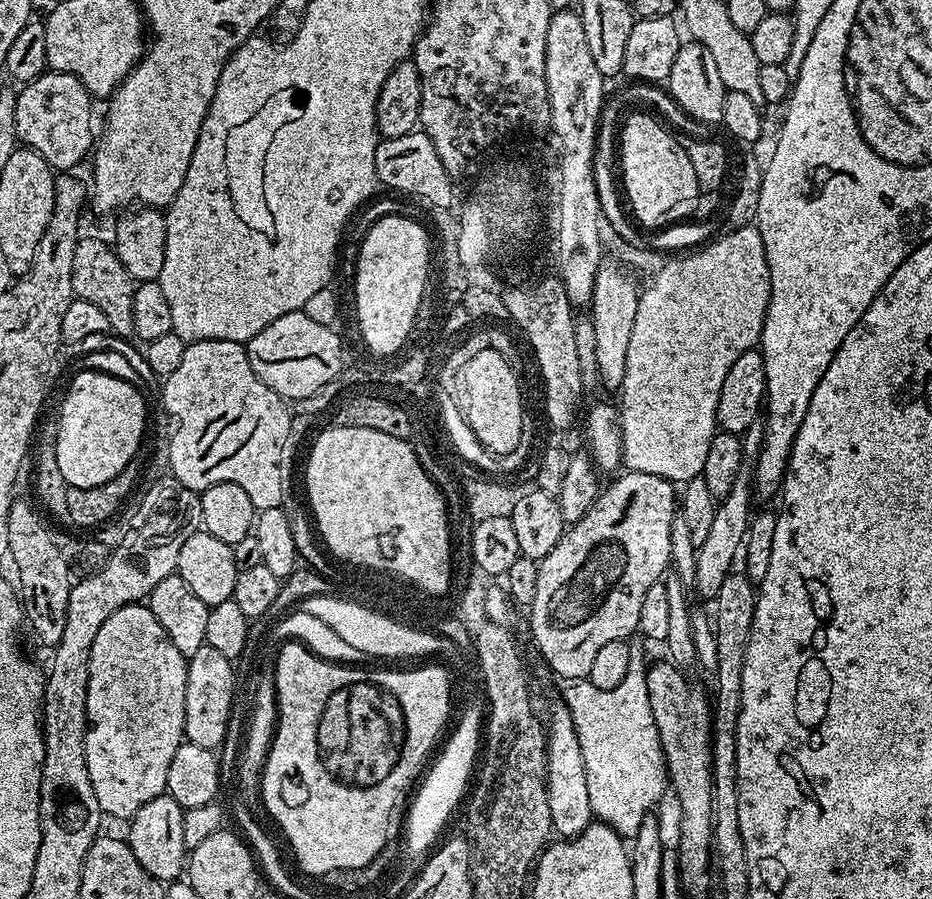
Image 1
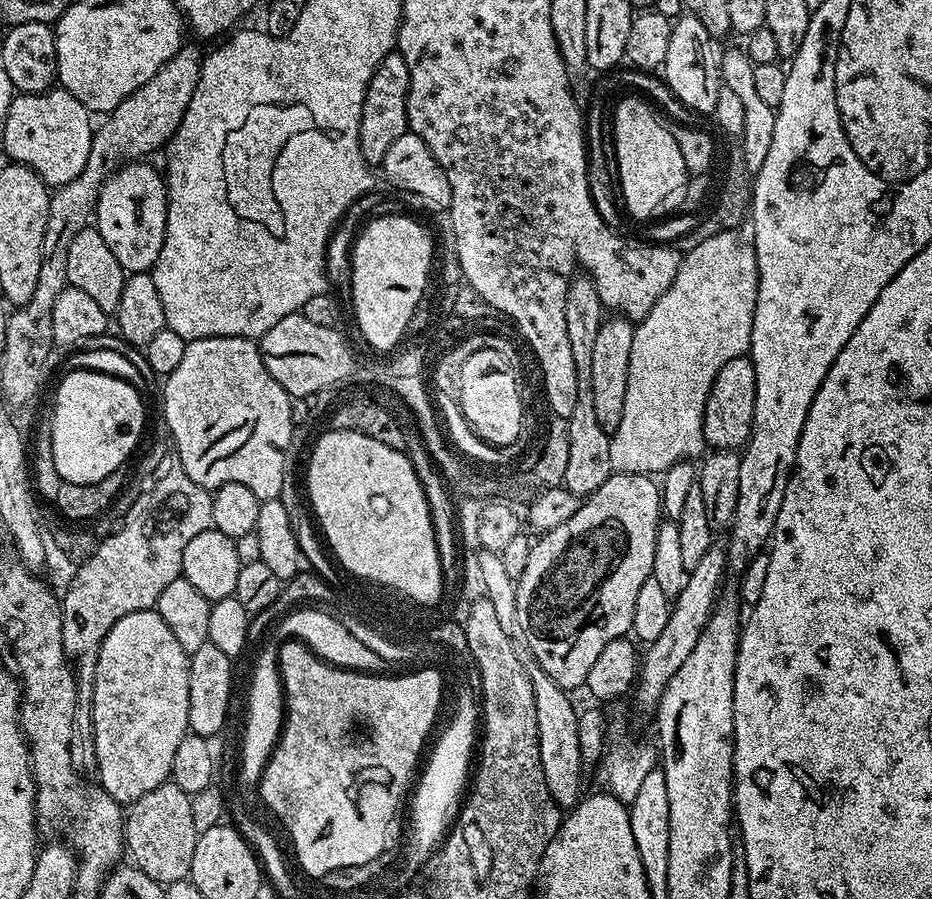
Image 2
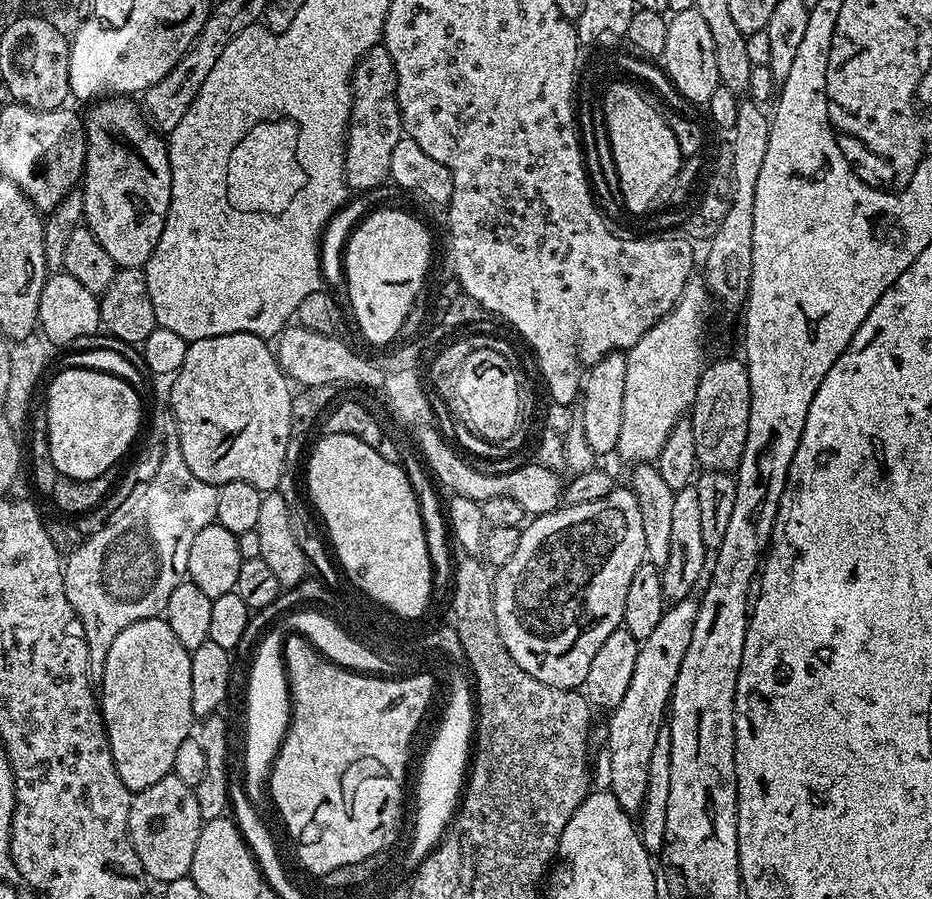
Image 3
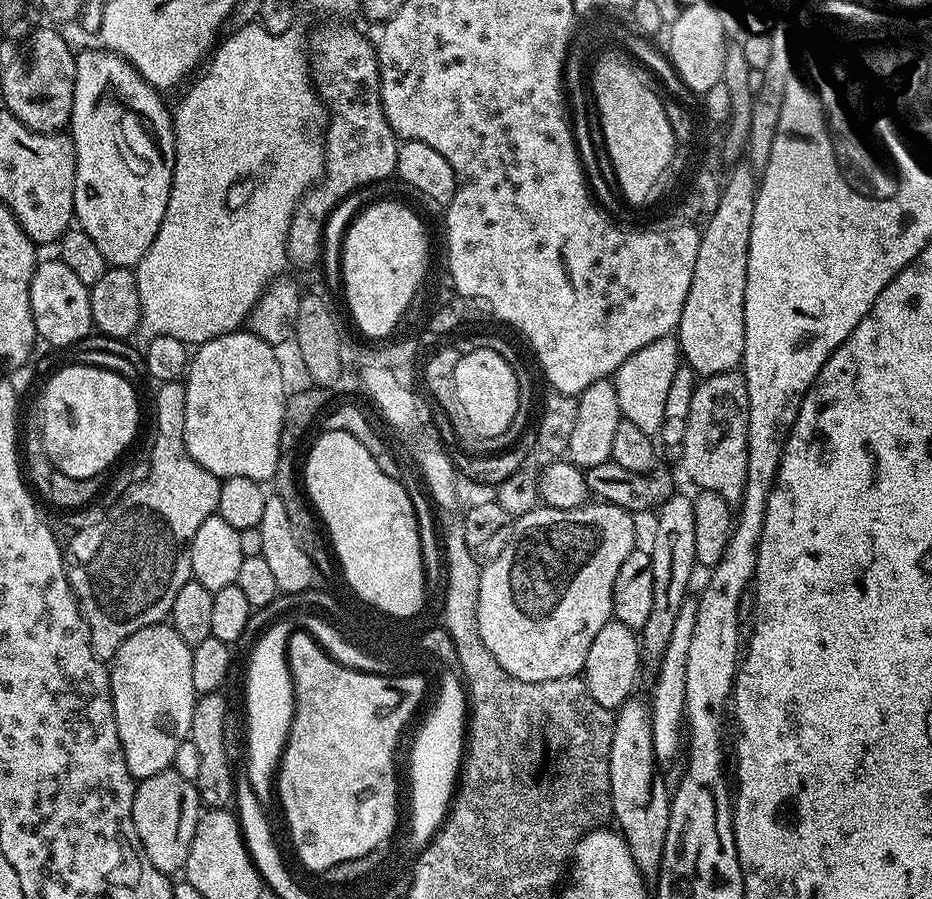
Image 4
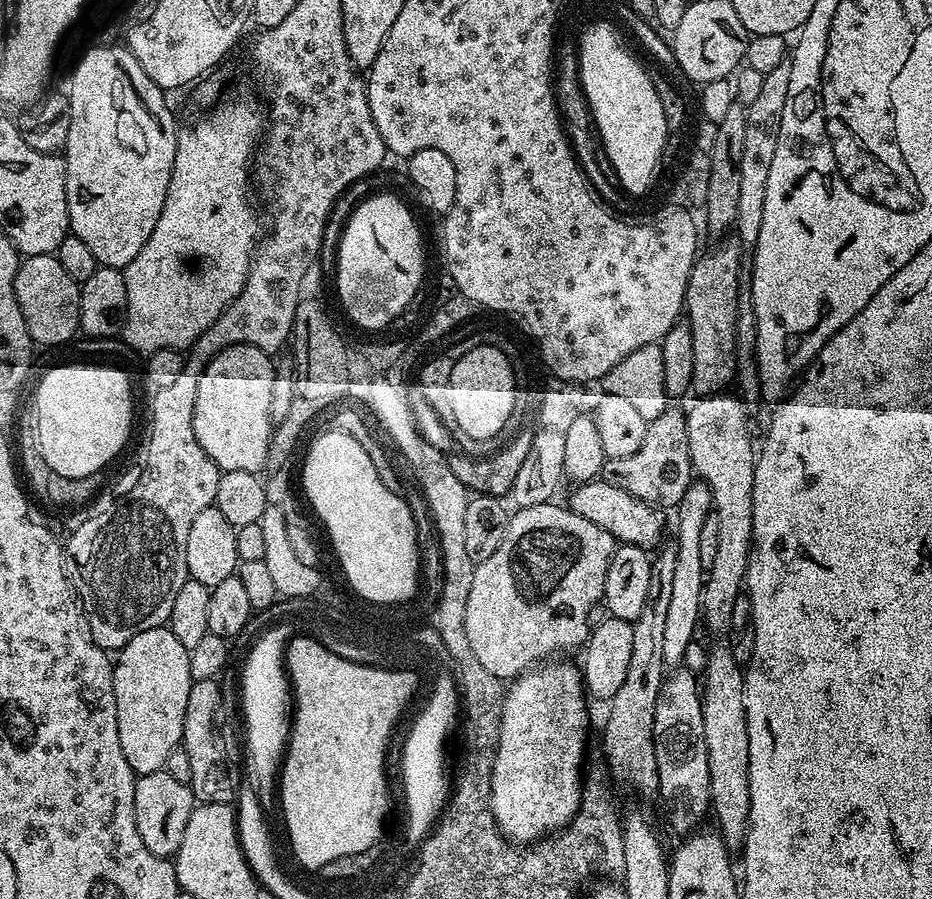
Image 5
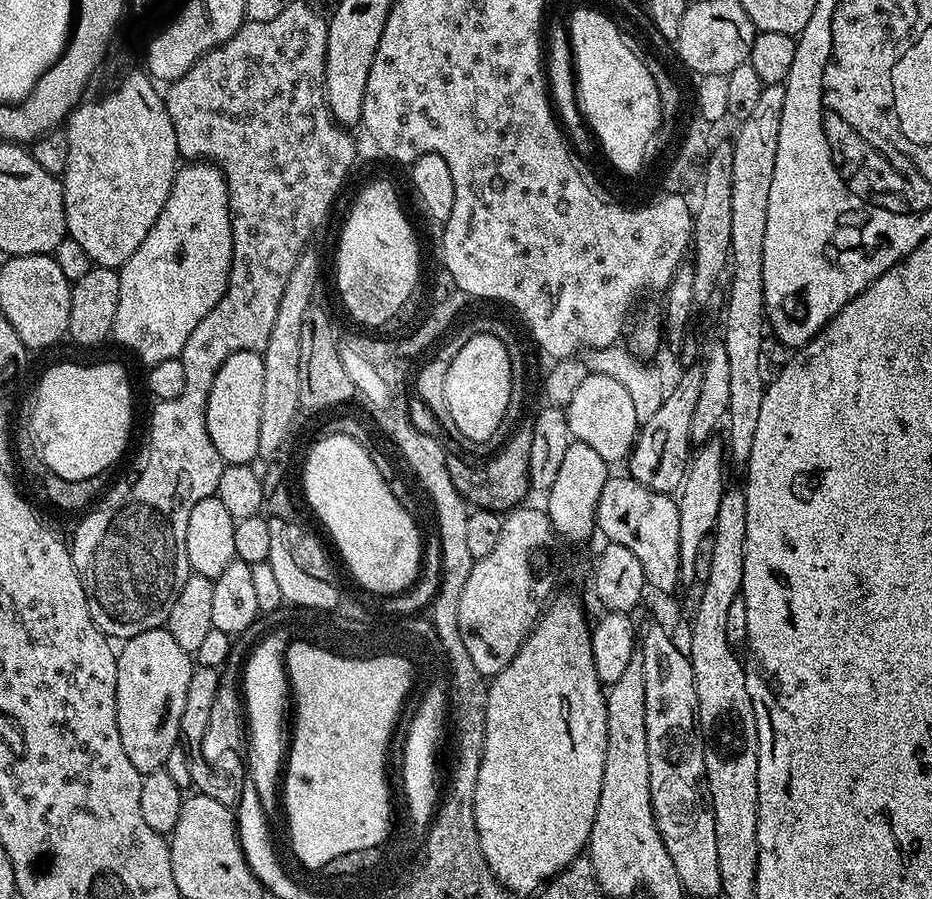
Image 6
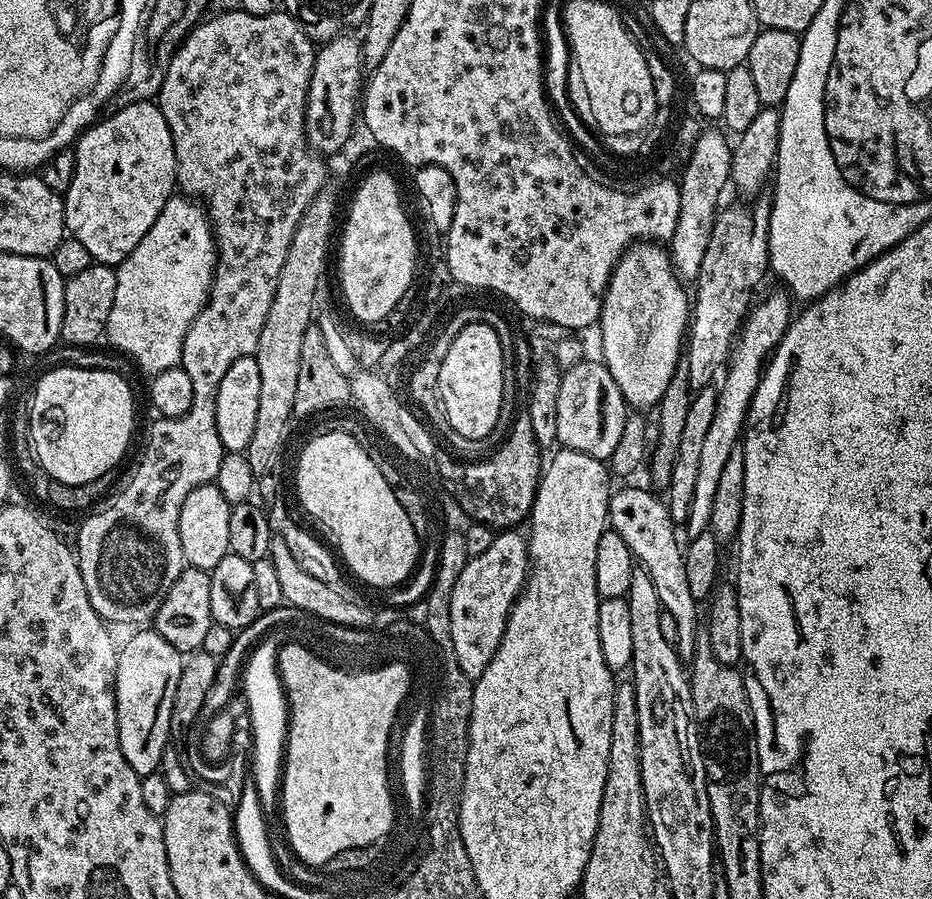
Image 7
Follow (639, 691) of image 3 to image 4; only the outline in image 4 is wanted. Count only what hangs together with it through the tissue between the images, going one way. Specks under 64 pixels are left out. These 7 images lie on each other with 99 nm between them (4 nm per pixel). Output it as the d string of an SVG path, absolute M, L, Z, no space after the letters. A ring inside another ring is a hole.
M629 698L615 713L614 742L610 742L610 798L612 820L633 855L645 881L655 882L660 876L666 830L670 822L670 788L659 776L656 755L652 749L652 717L647 703Z

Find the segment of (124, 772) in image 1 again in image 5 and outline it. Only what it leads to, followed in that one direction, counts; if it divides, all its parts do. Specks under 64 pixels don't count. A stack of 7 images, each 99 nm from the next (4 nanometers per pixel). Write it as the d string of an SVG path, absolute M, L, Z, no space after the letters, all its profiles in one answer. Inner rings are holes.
M161 626L134 634L117 656L112 677L122 754L126 754L126 762L137 776L159 772L172 751L181 747L182 718L186 718L186 698L190 698L193 682L188 649L174 638L171 628Z

